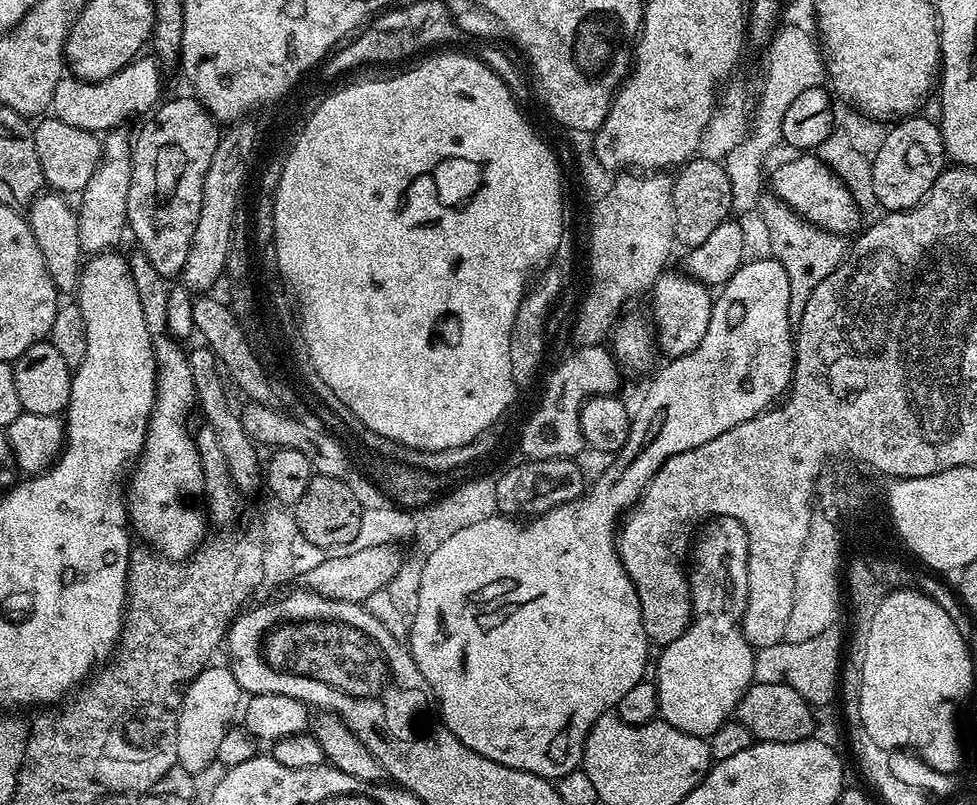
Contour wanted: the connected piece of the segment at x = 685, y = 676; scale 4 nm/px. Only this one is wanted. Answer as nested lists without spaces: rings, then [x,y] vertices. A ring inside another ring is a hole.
[[[713,516],[699,525],[698,531],[694,536],[694,543],[690,548],[690,571],[688,572],[688,588],[692,591],[692,619],[688,625],[688,629],[679,636],[674,638],[674,642],[663,645],[660,660],[654,664],[654,683],[657,688],[658,706],[660,707],[659,719],[664,720],[670,726],[674,726],[678,730],[682,730],[691,736],[702,736],[711,738],[714,730],[718,730],[718,726],[722,726],[729,718],[739,709],[740,700],[746,694],[746,690],[751,688],[754,674],[755,651],[747,638],[744,637],[744,611],[748,608],[748,561],[750,553],[748,550],[748,531],[742,526],[742,522],[738,522],[738,518],[730,518],[729,516]]]

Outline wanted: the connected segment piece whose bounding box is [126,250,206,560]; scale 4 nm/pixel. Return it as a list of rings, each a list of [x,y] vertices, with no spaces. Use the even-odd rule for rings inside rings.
[[[136,250],[133,251],[133,256],[127,257],[128,269],[130,274],[134,278],[134,290],[138,290],[138,303],[142,306],[142,318],[146,318],[146,330],[152,336],[152,349],[156,355],[156,401],[152,407],[152,417],[148,423],[148,429],[146,430],[146,438],[144,439],[144,449],[141,450],[138,459],[135,461],[134,467],[131,469],[130,475],[126,480],[126,505],[128,507],[128,522],[131,531],[135,533],[137,537],[140,536],[145,545],[151,546],[155,551],[159,552],[161,556],[164,556],[167,560],[187,560],[191,557],[192,553],[199,549],[200,545],[204,543],[206,539],[206,533],[204,533],[204,520],[206,524],[206,512],[203,507],[195,508],[192,505],[192,500],[199,501],[204,494],[204,475],[202,474],[202,462],[198,458],[198,450],[196,449],[196,442],[193,433],[188,432],[188,411],[197,407],[196,402],[196,387],[194,386],[194,374],[190,374],[190,362],[188,361],[188,352],[183,348],[181,341],[173,338],[169,335],[168,323],[166,322],[166,306],[168,305],[168,294],[170,291],[169,281],[162,274],[158,274],[158,270],[154,270],[154,266],[150,266],[150,258],[146,258],[143,252]]]

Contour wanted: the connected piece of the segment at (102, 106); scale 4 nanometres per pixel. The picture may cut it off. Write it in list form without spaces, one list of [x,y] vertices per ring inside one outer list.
[[[144,59],[133,60],[121,72],[116,72],[105,80],[77,80],[71,74],[65,75],[58,82],[58,86],[54,86],[51,115],[57,120],[66,122],[66,126],[78,126],[78,130],[103,134],[121,127],[127,116],[143,117],[151,113],[162,100],[162,95],[160,96],[162,68],[155,59]]]

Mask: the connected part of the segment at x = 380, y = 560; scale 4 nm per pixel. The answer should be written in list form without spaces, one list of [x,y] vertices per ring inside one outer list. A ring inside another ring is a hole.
[[[377,542],[366,548],[357,547],[355,550],[345,551],[343,554],[332,554],[329,560],[313,563],[310,571],[303,573],[307,591],[317,592],[328,600],[341,600],[364,604],[370,594],[385,591],[388,583],[400,572],[400,552],[396,544]],[[356,551],[357,552],[352,552]],[[344,555],[345,556],[340,556]]]

